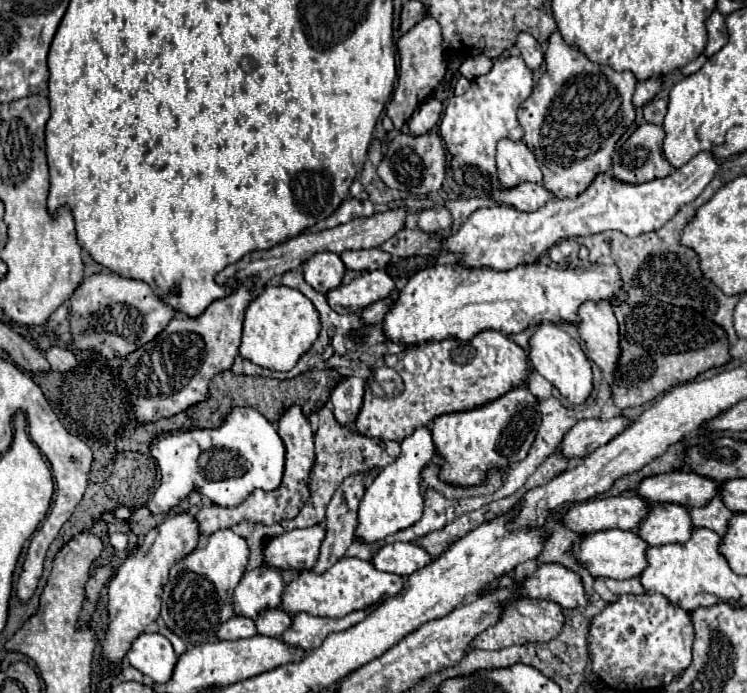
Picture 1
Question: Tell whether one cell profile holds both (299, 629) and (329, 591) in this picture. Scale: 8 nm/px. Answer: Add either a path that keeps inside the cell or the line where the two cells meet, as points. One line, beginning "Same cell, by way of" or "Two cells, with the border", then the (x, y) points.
Two cells, with the border (291, 615), (305, 612), (314, 616), (336, 619), (343, 618), (350, 614), (350, 612), (368, 610)

